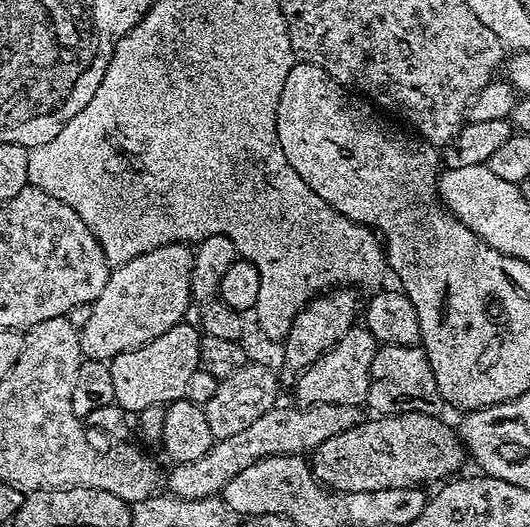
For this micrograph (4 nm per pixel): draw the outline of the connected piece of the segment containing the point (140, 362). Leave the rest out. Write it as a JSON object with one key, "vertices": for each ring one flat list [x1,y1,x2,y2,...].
{"vertices":[[188,322,177,323,166,333,137,349,128,349,125,353,108,361,111,370,111,383,115,389,113,403,118,404,127,414,138,414,149,406,160,404,168,406,174,400,186,395,193,375,198,375,201,367,199,346,202,333]]}

